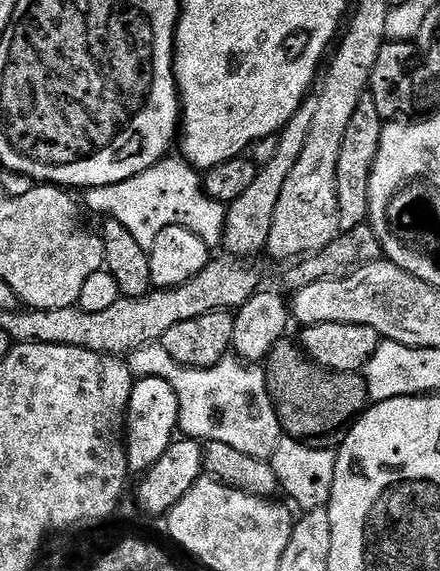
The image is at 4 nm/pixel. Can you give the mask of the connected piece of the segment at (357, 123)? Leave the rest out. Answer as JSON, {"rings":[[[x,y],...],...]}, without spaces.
{"rings":[[[365,98],[355,109],[355,117],[351,117],[351,125],[347,125],[347,133],[343,137],[343,149],[339,153],[337,166],[337,200],[339,201],[339,225],[342,232],[355,229],[364,224],[369,217],[369,182],[371,169],[379,153],[379,141],[383,120],[379,109],[375,109],[372,98]]]}

